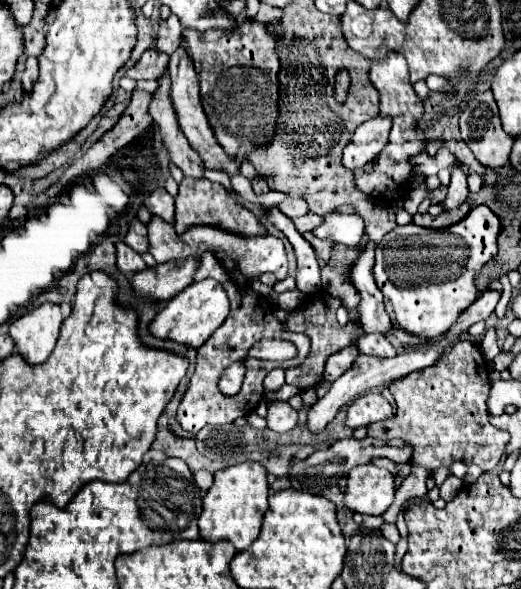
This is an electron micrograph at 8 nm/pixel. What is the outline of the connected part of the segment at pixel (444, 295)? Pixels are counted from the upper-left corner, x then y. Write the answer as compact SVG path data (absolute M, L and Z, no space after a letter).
M486 205L472 209L462 221L442 231L414 223L394 227L378 243L376 263L372 267L392 323L420 339L432 339L448 331L458 315L478 297L474 277L484 263L496 257L498 233L500 221Z

